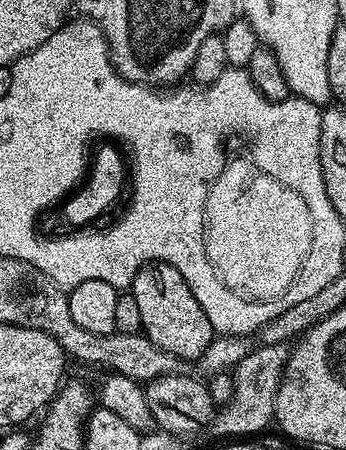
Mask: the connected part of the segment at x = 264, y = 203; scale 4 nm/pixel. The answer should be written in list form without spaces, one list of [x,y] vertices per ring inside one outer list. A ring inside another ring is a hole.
[[[226,129],[218,137],[218,154],[224,158],[222,170],[210,188],[205,190],[204,251],[206,261],[212,263],[219,279],[233,293],[242,296],[242,305],[269,307],[284,303],[290,289],[298,285],[310,253],[314,253],[314,213],[310,213],[310,201],[302,192],[294,191],[294,185],[286,185],[282,177],[274,177],[268,165],[262,165],[258,158],[258,137],[256,131],[247,129]]]

